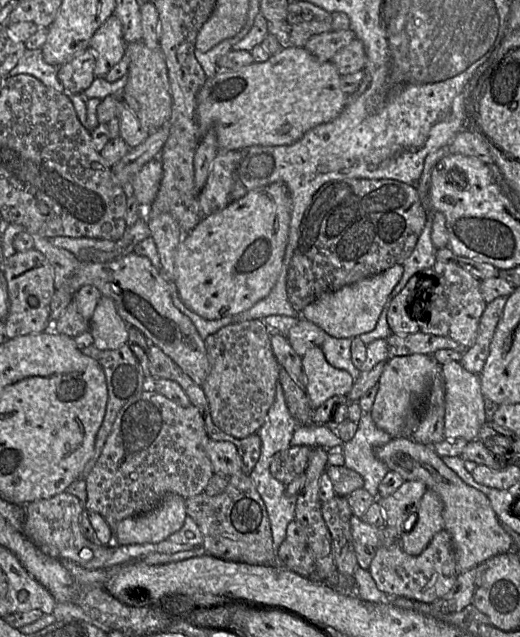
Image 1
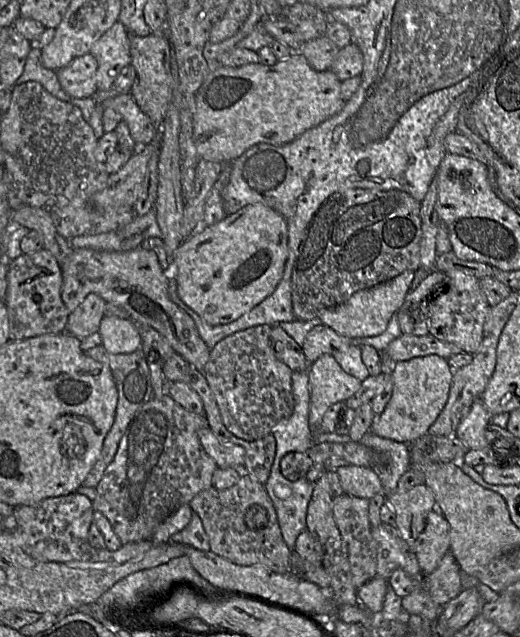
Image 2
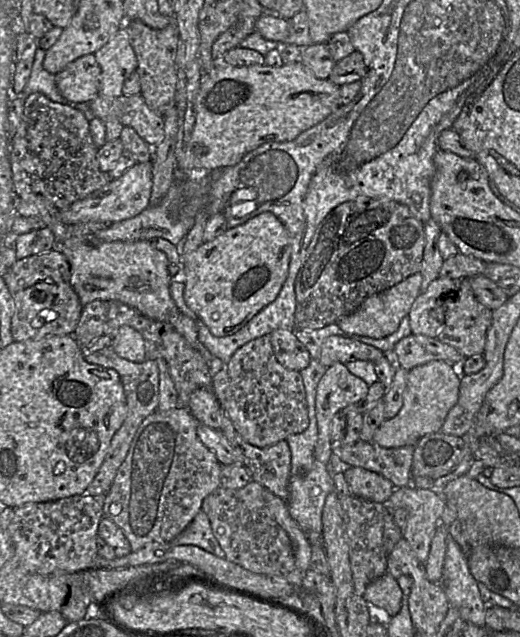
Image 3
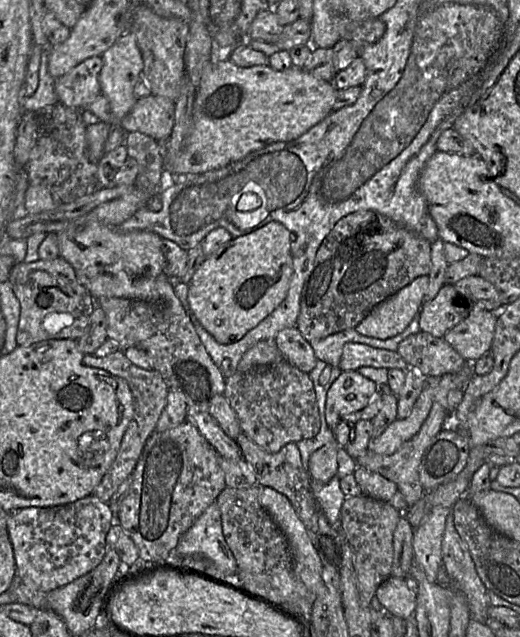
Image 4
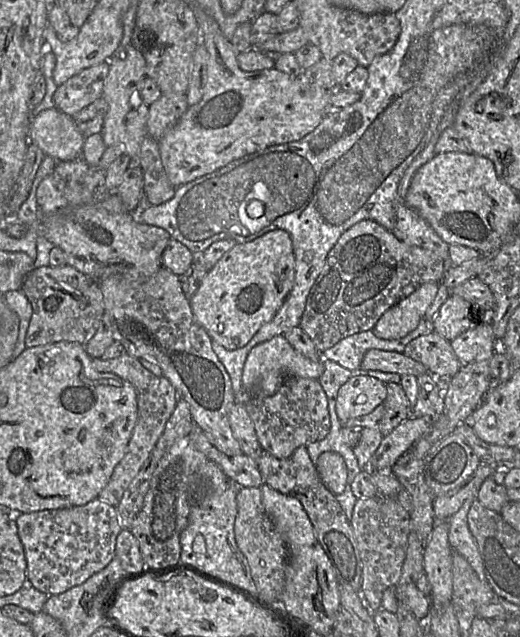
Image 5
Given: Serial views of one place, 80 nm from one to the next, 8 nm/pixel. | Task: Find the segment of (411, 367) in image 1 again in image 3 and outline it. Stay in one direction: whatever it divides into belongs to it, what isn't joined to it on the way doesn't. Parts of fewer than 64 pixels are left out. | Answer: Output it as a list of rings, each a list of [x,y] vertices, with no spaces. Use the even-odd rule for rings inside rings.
[[[440,360],[431,361],[408,370],[403,405],[394,417],[384,420],[378,427],[373,436],[373,442],[382,448],[400,448],[416,444],[424,435],[440,431],[448,412],[458,401],[461,374],[455,366]]]

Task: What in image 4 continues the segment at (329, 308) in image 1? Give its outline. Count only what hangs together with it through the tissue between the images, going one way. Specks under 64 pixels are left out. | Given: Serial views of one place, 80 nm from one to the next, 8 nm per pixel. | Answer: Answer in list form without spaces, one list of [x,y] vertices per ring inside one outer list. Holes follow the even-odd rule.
[[[420,276],[378,304],[355,328],[367,337],[381,340],[402,333],[418,317],[425,303],[429,277]]]

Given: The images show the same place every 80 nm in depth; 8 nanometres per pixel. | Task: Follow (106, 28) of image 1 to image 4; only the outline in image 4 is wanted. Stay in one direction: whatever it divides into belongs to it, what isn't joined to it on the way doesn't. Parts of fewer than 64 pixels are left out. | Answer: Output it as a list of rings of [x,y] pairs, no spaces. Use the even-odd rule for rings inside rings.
[[[126,31],[102,55],[102,69],[99,75],[101,95],[105,96],[111,106],[113,120],[112,127],[119,126],[122,119],[131,111],[137,99],[134,96],[134,86],[142,75],[143,59],[137,46],[135,35]]]

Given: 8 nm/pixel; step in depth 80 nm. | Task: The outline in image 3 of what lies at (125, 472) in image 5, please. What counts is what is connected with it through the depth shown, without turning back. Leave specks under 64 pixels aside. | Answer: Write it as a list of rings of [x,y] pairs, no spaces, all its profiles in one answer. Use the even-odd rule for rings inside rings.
[[[111,347],[103,348],[91,353],[84,352],[83,356],[84,360],[88,363],[115,370],[120,376],[126,396],[127,414],[125,420],[113,436],[107,455],[97,475],[85,492],[85,494],[94,497],[105,497],[113,484],[118,469],[127,456],[131,443],[141,423],[158,410],[160,400],[159,369],[156,362],[153,360],[145,359],[143,362],[133,362],[121,358]]]

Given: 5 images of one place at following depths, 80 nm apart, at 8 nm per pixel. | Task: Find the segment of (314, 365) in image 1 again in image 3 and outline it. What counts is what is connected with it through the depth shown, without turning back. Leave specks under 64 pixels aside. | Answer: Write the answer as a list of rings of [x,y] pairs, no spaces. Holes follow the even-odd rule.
[[[333,363],[327,367],[316,388],[315,417],[318,428],[318,440],[314,447],[314,458],[328,465],[335,443],[330,436],[330,426],[334,415],[346,406],[363,400],[368,393],[369,385],[361,378],[353,375],[344,364]]]

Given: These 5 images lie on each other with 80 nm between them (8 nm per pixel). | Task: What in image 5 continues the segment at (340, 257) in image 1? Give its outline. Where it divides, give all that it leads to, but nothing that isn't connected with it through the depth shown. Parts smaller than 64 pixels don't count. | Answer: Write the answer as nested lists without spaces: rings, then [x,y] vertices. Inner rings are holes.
[[[362,220],[346,230],[327,256],[325,266],[311,288],[299,327],[322,354],[342,339],[359,332],[372,331],[380,317],[425,283],[441,283],[446,273],[445,261],[435,253],[398,240],[372,220]]]

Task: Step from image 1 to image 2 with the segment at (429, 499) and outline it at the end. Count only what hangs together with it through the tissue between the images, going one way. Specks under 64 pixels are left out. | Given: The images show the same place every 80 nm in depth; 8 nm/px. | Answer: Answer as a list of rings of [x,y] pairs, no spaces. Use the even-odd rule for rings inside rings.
[[[439,508],[431,510],[425,527],[417,538],[415,556],[423,574],[432,573],[447,552],[450,552],[449,524]]]

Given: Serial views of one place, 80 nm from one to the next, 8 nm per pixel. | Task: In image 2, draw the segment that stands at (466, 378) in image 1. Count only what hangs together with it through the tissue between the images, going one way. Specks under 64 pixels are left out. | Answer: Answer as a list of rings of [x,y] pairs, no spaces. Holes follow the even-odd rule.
[[[478,399],[473,403],[468,415],[457,427],[454,436],[463,441],[468,449],[489,451],[485,431],[491,423],[490,419],[491,415],[482,399]]]

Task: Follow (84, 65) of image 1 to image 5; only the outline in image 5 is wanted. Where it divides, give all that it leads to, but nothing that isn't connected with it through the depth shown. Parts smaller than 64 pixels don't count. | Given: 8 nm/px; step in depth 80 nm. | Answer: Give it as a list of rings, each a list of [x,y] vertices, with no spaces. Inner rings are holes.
[[[108,62],[86,68],[59,85],[54,94],[54,105],[73,117],[83,108],[103,97],[104,82],[109,72]]]

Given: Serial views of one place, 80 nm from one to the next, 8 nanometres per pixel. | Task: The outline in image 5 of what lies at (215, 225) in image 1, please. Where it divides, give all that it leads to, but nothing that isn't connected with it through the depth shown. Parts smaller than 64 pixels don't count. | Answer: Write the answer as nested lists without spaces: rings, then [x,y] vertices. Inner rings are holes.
[[[282,229],[269,231],[246,243],[237,243],[206,273],[189,299],[197,322],[212,342],[227,350],[237,350],[269,322],[293,288],[295,256],[292,240]]]

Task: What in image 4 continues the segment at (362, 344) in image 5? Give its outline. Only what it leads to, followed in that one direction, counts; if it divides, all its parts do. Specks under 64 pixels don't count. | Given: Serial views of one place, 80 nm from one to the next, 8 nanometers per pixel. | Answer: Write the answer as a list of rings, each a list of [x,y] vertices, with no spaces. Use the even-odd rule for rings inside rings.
[[[416,317],[402,333],[389,339],[381,340],[367,337],[353,329],[332,334],[324,339],[312,340],[310,344],[318,360],[333,366],[338,366],[341,360],[343,347],[346,343],[361,343],[374,348],[397,352],[399,344],[404,339],[420,331],[418,317]]]

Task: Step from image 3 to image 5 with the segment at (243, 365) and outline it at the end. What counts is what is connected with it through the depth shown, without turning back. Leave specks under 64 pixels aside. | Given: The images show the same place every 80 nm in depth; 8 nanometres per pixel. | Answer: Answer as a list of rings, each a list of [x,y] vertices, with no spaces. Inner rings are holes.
[[[287,378],[274,395],[252,396],[244,406],[264,451],[279,459],[289,457],[298,447],[324,439],[330,430],[327,396],[315,379]]]

